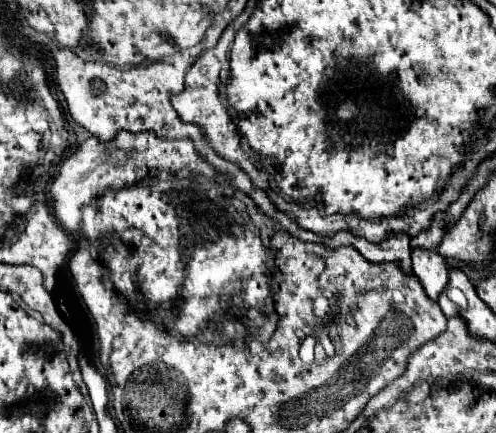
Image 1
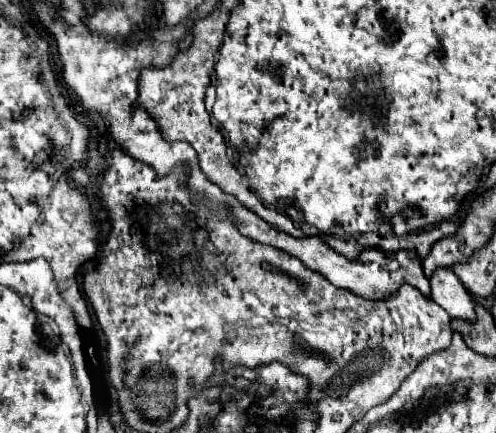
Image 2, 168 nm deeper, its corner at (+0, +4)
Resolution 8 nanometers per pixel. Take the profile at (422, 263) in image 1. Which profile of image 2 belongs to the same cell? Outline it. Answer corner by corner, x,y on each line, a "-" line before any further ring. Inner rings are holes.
437,269
433,273
433,277
431,277
431,299
439,307
443,307
453,319
463,319
469,323
473,323
477,319
473,297
467,295
467,291
459,283
457,275
449,269

